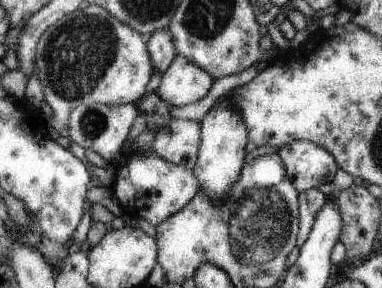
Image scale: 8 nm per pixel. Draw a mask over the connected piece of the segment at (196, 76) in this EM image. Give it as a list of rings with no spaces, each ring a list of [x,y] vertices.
[[[178,54],[163,73],[156,92],[172,107],[182,107],[207,96],[214,82],[209,72]]]

